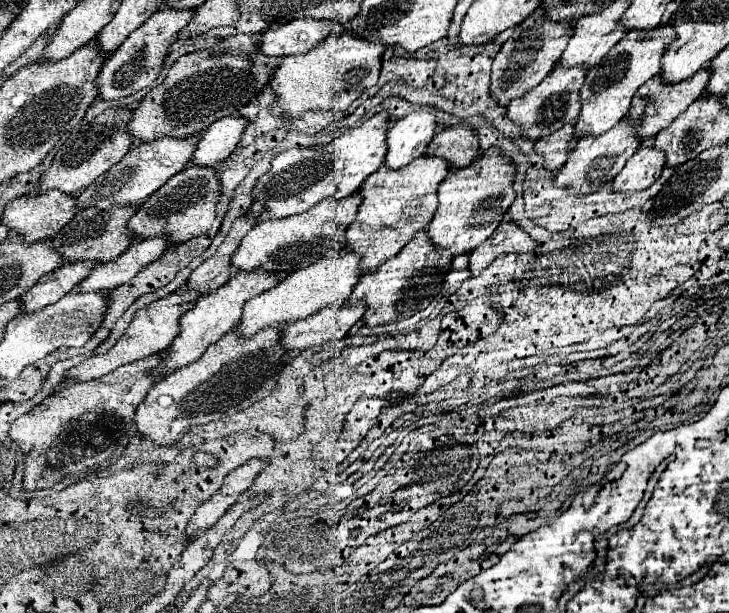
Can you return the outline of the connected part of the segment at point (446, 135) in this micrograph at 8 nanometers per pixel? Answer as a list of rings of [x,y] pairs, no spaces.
[[[460,123],[440,129],[426,149],[426,155],[442,157],[452,167],[470,165],[480,155],[480,141],[476,129]]]

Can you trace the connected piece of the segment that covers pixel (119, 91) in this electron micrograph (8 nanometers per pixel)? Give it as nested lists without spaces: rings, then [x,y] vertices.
[[[164,7],[156,11],[142,27],[138,27],[130,37],[106,59],[100,75],[98,75],[98,91],[102,99],[120,99],[126,95],[134,95],[136,91],[154,83],[162,71],[162,63],[168,57],[170,45],[178,39],[178,33],[190,23],[194,9],[174,9]]]

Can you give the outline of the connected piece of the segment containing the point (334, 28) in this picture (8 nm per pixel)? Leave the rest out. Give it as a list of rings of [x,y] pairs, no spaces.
[[[294,19],[276,29],[268,29],[260,41],[264,55],[302,55],[328,35],[340,35],[344,31],[336,21],[318,19]]]

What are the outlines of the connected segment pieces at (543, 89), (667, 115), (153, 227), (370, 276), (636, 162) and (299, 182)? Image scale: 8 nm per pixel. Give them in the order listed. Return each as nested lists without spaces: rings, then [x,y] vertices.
[[[556,65],[554,71],[544,77],[534,89],[530,89],[530,93],[516,97],[514,101],[510,101],[508,105],[508,117],[516,123],[520,123],[520,127],[524,129],[524,133],[530,139],[542,139],[548,137],[550,133],[558,131],[562,125],[574,121],[580,113],[580,89],[586,81],[586,73],[588,69],[574,69],[574,67],[566,67],[566,65]]]
[[[704,65],[692,77],[688,77],[684,81],[678,81],[674,85],[664,85],[660,75],[656,75],[648,83],[644,83],[638,89],[638,93],[634,95],[632,107],[630,107],[630,113],[628,113],[628,119],[632,119],[632,121],[640,119],[642,121],[642,127],[638,129],[638,135],[642,139],[648,139],[648,137],[654,137],[658,131],[662,131],[664,127],[668,127],[680,113],[686,111],[686,107],[692,101],[696,101],[702,95],[702,89],[706,89],[706,81],[710,81],[710,65]]]
[[[188,165],[182,173],[176,173],[166,185],[162,185],[162,189],[154,193],[154,197],[148,197],[142,203],[142,207],[130,219],[130,229],[136,233],[138,239],[166,233],[172,245],[190,241],[192,237],[198,237],[210,229],[216,217],[216,205],[220,201],[220,193],[222,185],[214,167]]]
[[[422,229],[422,233],[418,233],[418,237],[410,241],[410,245],[406,245],[406,249],[402,249],[390,261],[384,261],[378,269],[364,273],[358,285],[354,287],[350,301],[368,303],[364,315],[364,323],[368,327],[412,317],[414,313],[426,309],[430,301],[442,291],[442,283],[446,273],[450,271],[452,259],[454,255],[450,253],[450,249],[434,249],[434,243],[430,241],[430,237],[426,237],[426,229]]]
[[[654,145],[642,147],[636,155],[628,159],[624,169],[614,179],[614,191],[616,193],[632,193],[648,189],[662,173],[666,165],[666,153],[662,149],[656,149]]]
[[[380,111],[366,119],[360,127],[348,129],[338,139],[320,147],[296,147],[274,157],[272,169],[260,177],[254,189],[254,201],[262,201],[270,219],[290,217],[308,211],[326,197],[344,199],[358,191],[368,175],[372,175],[386,155],[386,129],[390,127],[388,111]]]

